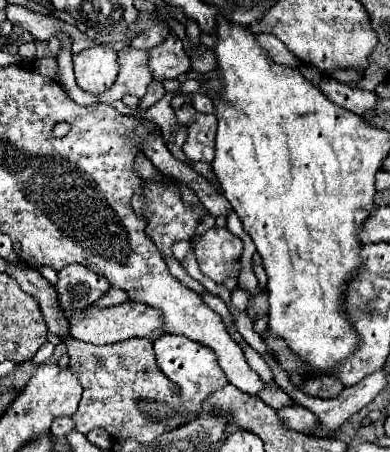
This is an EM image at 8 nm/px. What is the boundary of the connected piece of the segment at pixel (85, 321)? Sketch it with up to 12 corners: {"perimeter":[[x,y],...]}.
{"perimeter":[[133,300],[61,312],[91,344],[165,334],[161,312]]}

